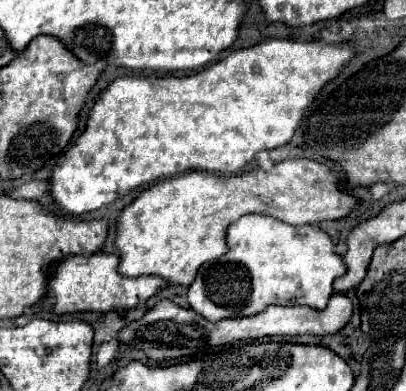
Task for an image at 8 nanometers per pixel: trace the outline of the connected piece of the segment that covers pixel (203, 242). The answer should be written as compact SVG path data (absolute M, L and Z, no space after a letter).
M285 160L269 170L237 176L187 172L143 190L119 212L115 238L119 274L153 274L173 286L187 288L201 264L227 252L225 230L241 216L265 214L287 224L317 224L343 218L355 204L353 196L337 188L335 174L313 160Z

